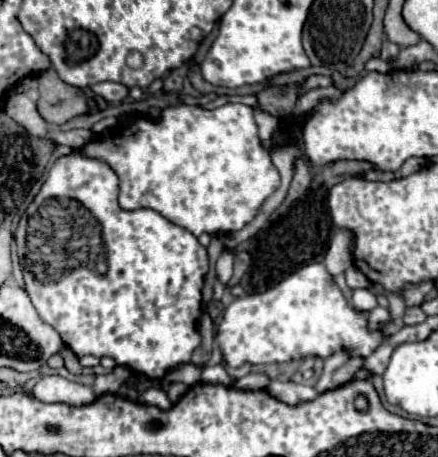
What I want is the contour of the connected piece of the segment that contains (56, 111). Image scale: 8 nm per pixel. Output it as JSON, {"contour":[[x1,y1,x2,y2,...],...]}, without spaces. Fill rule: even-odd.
{"contour":[[54,68,38,74,38,112,50,124,64,124,74,116,86,114,86,98,84,94,62,82]]}

